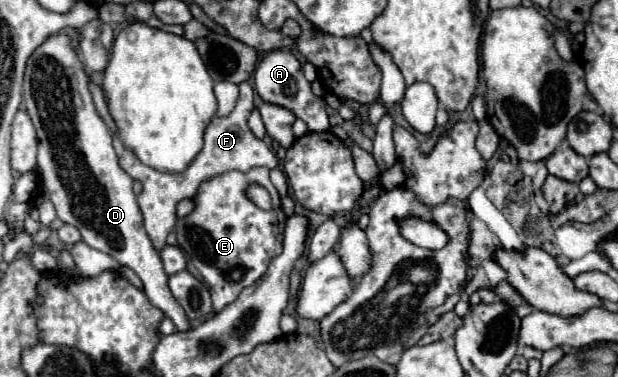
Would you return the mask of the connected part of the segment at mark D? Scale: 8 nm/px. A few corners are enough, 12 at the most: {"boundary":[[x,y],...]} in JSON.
{"boundary":[[63,32],[23,100],[57,218],[191,324]]}

